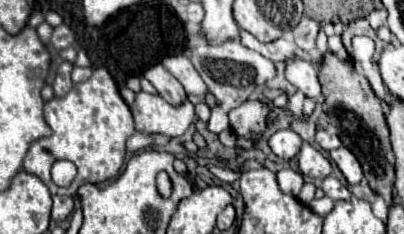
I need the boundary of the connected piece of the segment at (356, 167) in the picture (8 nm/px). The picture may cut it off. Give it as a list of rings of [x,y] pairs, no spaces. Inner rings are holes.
[[[339,147],[335,151],[329,153],[331,159],[337,163],[337,167],[341,169],[343,177],[347,179],[349,185],[357,185],[361,179],[363,179],[363,171],[361,171],[361,165],[359,161],[355,159],[355,155],[347,149],[347,147]]]

